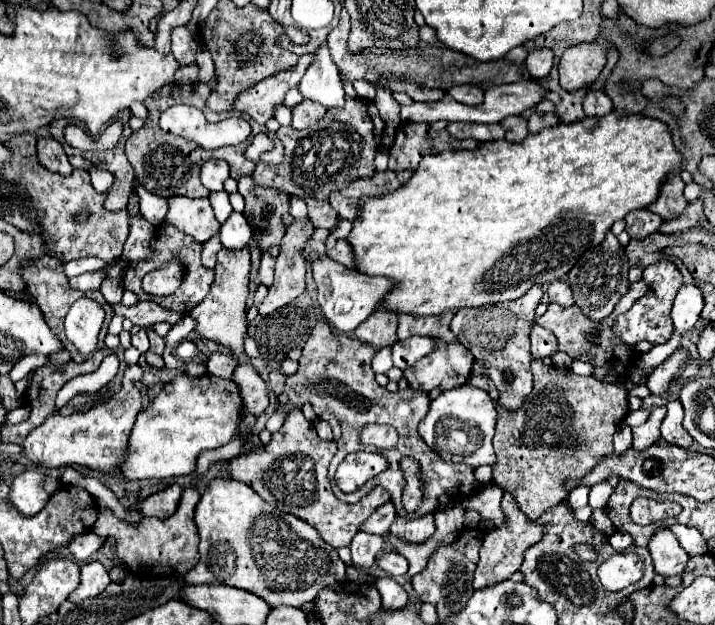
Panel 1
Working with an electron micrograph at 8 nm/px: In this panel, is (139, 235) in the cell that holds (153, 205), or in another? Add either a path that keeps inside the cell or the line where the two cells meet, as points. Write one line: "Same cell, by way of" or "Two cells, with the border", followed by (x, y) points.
Two cells, with the border (135, 187), (136, 192), (139, 196), (139, 209), (142, 218), (150, 222), (152, 226), (158, 228)

